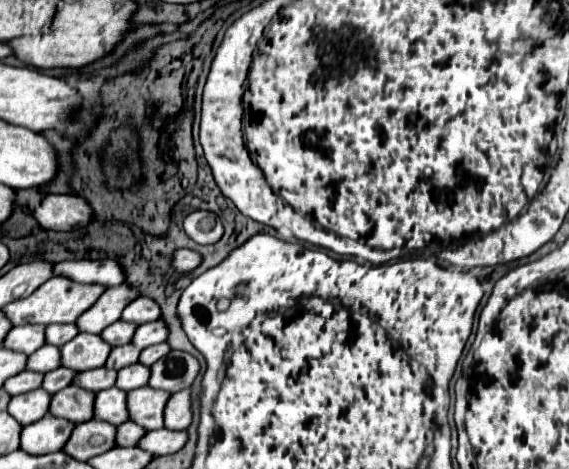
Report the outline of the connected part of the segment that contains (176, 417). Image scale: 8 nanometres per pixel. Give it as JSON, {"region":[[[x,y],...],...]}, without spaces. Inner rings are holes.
{"region":[[[185,388],[181,392],[175,392],[165,408],[165,428],[169,430],[187,430],[193,420],[193,408],[191,408],[191,390]]]}

